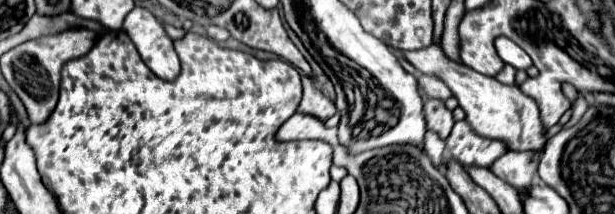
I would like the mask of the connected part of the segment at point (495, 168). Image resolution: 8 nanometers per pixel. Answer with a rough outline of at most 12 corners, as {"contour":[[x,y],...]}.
{"contour":[[507,151],[489,169],[517,189],[537,171],[531,155]]}

